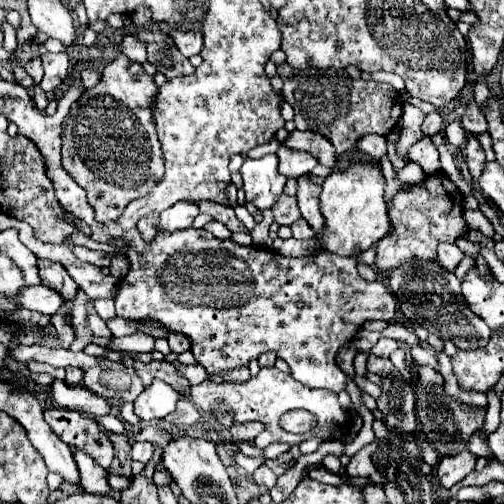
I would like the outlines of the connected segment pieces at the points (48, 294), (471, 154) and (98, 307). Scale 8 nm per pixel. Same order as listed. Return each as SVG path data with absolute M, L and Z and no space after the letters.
M24 286L20 288L20 298L18 304L22 308L40 312L40 314L56 314L58 308L64 304L64 300L60 300L60 296L56 296L56 292L52 292L48 286Z
M468 134L468 142L466 142L466 162L468 162L468 168L470 168L470 176L476 182L480 178L482 170L484 170L486 154L484 154L480 142L472 134Z
M111 298L106 299L96 299L93 301L94 308L98 314L100 314L100 318L104 318L106 322L110 320L110 318L115 318L115 305L114 300Z

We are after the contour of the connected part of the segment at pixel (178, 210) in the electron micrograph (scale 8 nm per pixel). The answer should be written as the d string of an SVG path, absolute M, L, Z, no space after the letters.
M180 202L160 214L160 230L186 230L192 226L194 218L200 214L196 202Z

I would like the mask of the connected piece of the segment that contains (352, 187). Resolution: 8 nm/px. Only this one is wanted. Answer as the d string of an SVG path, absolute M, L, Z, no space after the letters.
M354 164L344 172L332 172L326 176L320 194L320 212L324 216L324 228L316 234L320 246L332 254L354 258L368 250L376 240L382 240L388 232L390 220L384 204L386 180L382 170L372 164Z

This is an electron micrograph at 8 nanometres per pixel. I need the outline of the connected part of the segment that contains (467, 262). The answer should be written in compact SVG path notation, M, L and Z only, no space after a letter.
M464 254L463 259L461 260L461 262L458 264L458 266L454 271L457 278L460 281L462 281L464 276L466 276L466 274L470 271L470 268L472 268L474 264L475 264L475 259L468 254Z

